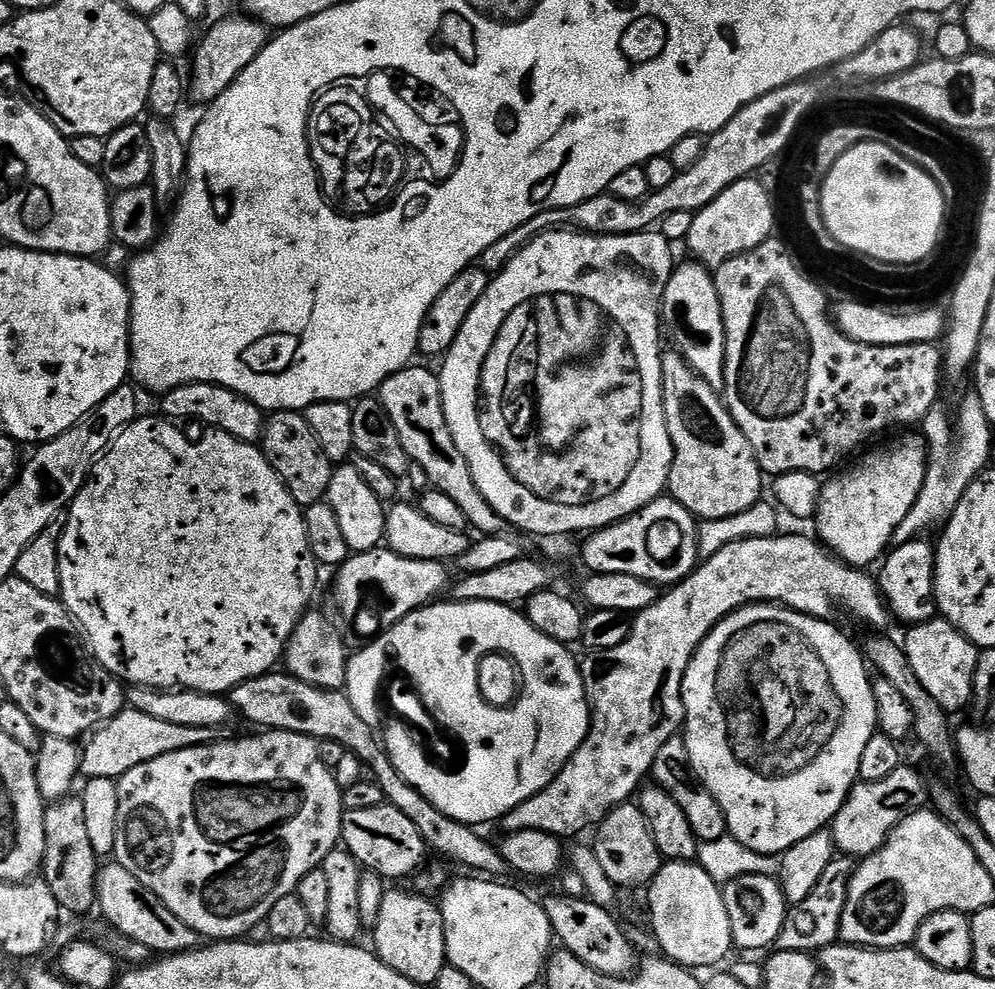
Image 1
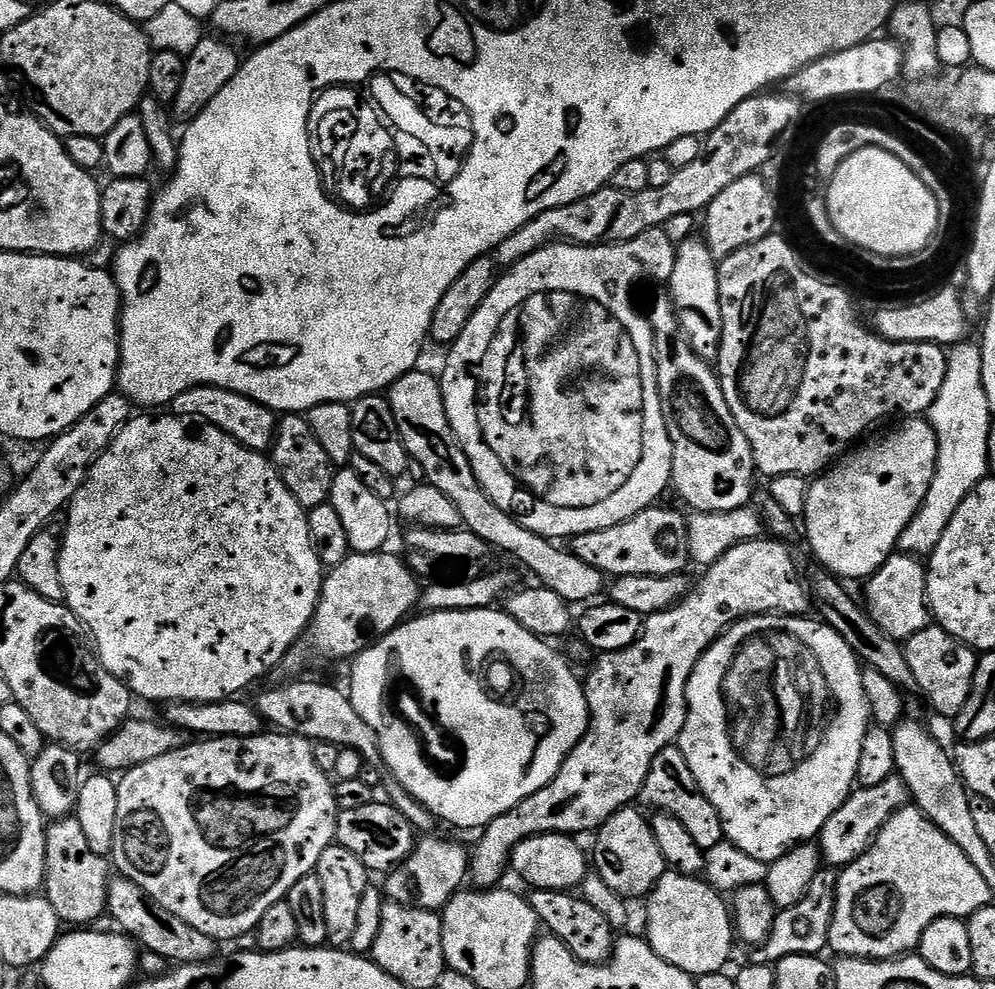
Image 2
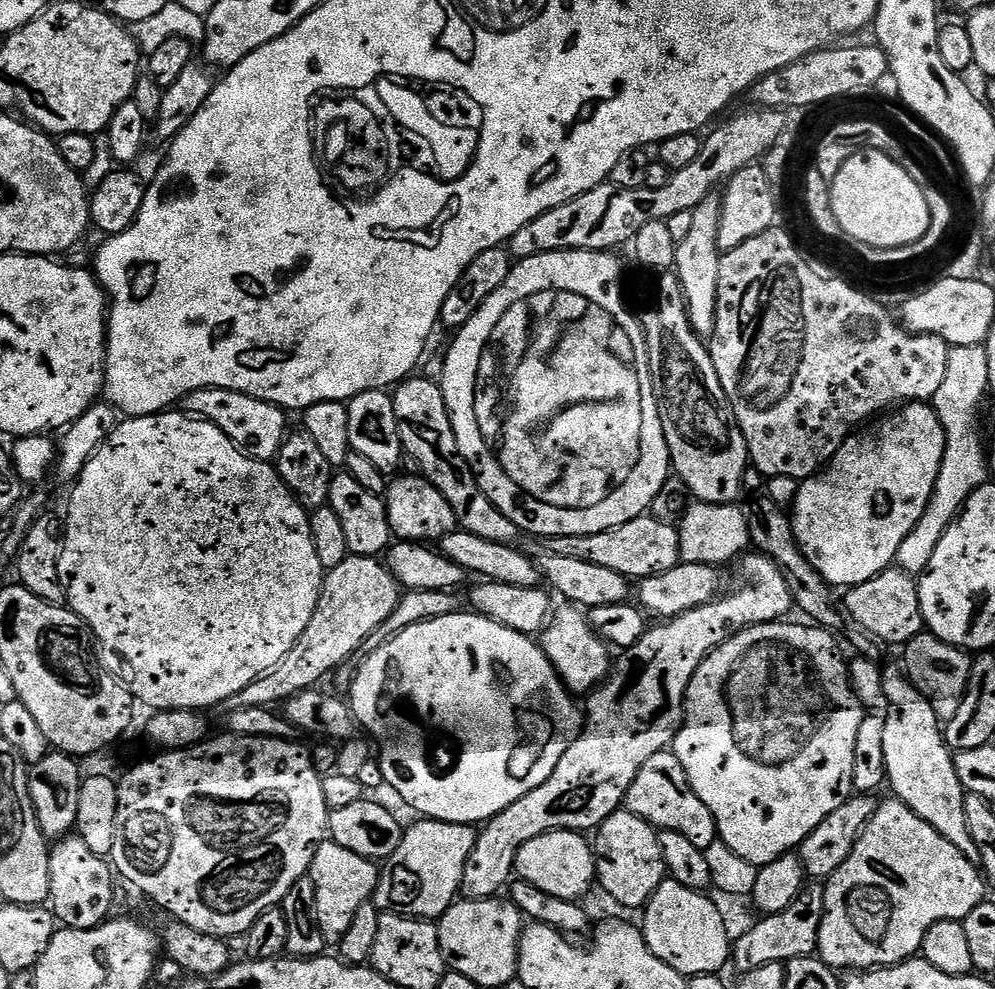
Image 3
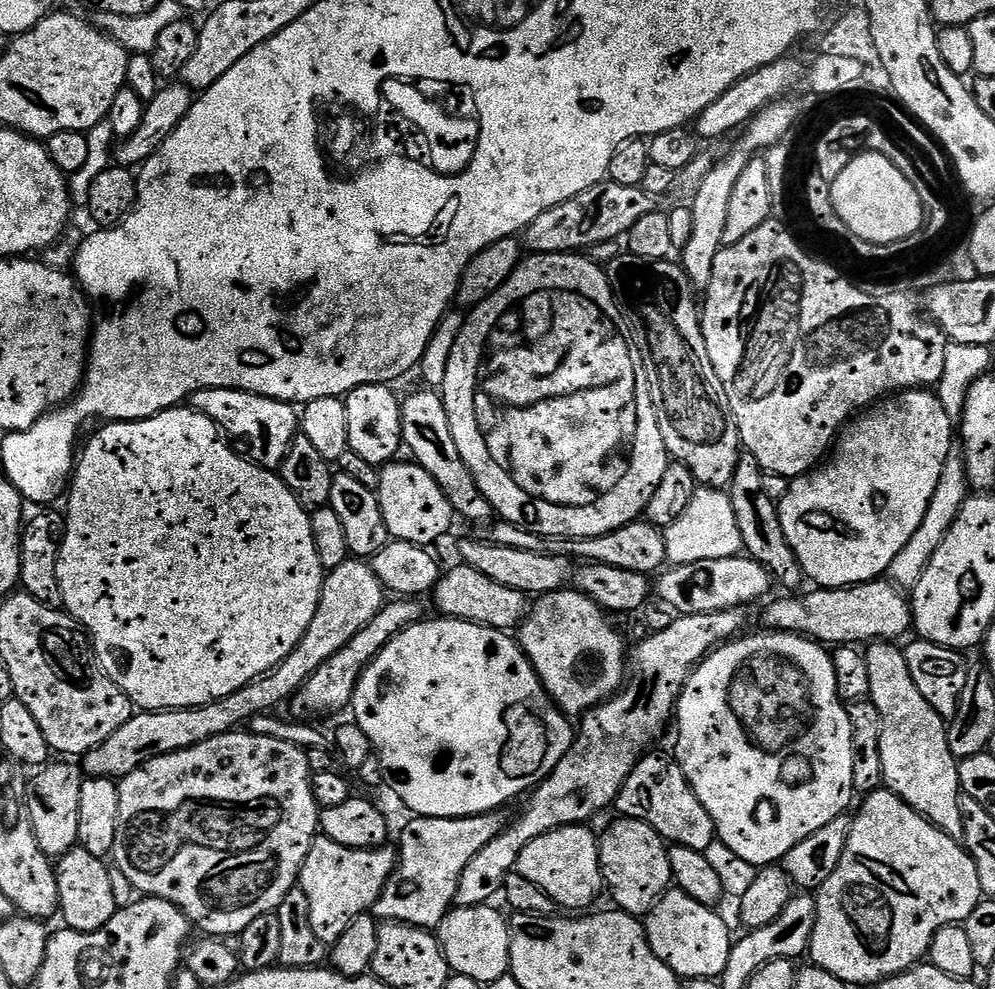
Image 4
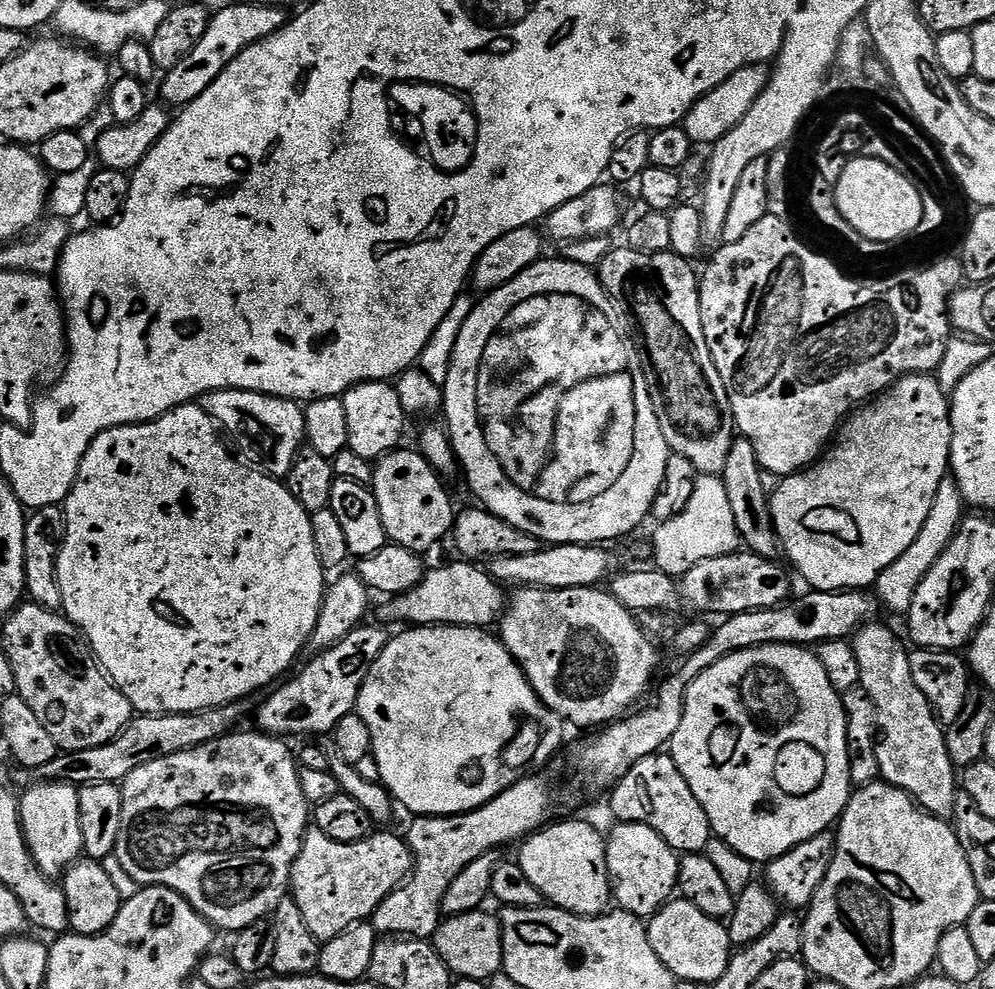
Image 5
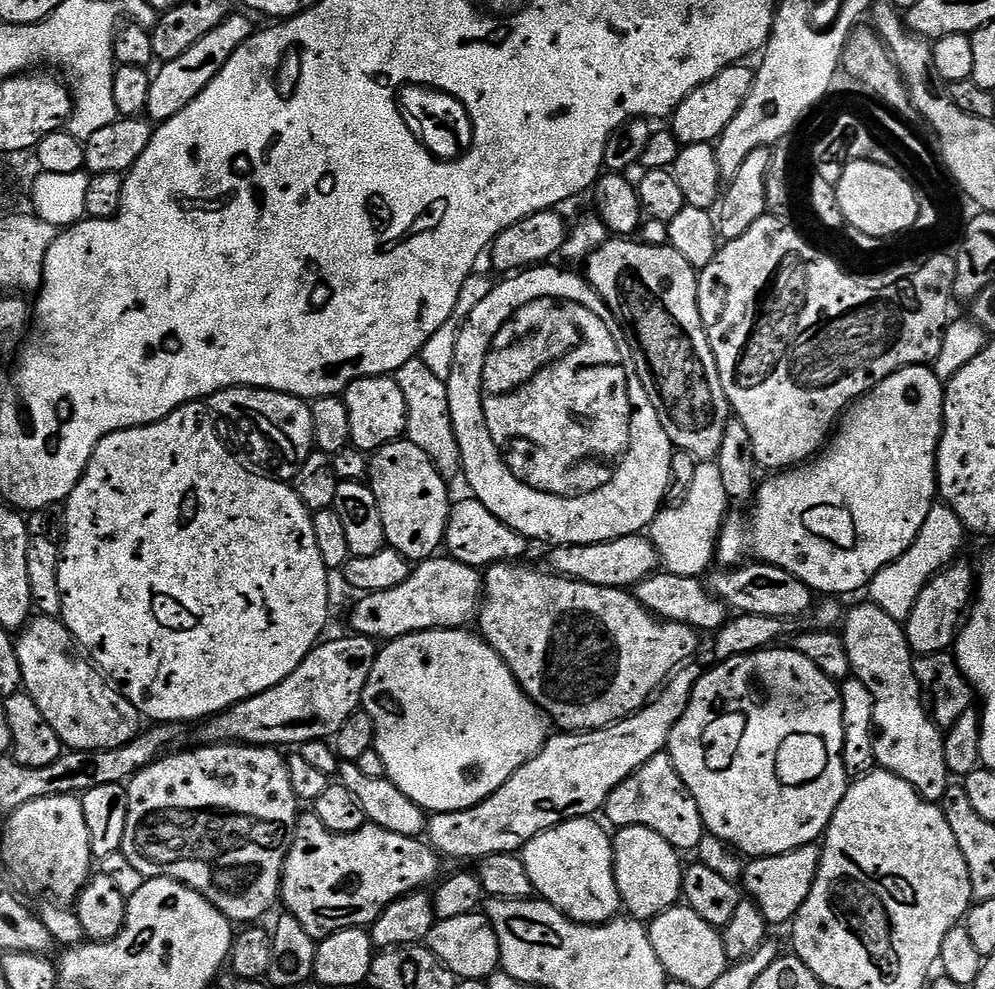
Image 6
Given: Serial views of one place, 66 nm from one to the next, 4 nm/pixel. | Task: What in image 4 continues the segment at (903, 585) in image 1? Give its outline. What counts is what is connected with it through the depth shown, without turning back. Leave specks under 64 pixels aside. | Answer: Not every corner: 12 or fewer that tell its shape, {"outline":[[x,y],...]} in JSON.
{"outline":[[884,578],[788,594],[763,627],[825,646],[896,642],[909,597]]}

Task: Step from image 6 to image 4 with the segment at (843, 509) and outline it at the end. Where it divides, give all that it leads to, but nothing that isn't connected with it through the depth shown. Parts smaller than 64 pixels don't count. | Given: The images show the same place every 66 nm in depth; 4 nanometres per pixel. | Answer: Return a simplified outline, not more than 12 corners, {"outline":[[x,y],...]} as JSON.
{"outline":[[909,388],[857,415],[778,501],[805,577],[887,573],[954,452]]}

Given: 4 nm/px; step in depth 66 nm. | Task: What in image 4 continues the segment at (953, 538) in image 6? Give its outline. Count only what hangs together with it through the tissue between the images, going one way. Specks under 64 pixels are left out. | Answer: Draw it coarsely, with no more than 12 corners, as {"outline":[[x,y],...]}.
{"outline":[[949,456],[922,526],[886,576],[918,586],[970,495],[964,457]]}

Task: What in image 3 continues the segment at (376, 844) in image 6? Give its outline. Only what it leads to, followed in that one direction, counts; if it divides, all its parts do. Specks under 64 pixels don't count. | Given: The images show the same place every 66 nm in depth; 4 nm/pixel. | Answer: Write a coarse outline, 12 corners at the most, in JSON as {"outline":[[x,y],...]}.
{"outline":[[331,842],[310,878],[325,945],[373,899],[377,861]]}

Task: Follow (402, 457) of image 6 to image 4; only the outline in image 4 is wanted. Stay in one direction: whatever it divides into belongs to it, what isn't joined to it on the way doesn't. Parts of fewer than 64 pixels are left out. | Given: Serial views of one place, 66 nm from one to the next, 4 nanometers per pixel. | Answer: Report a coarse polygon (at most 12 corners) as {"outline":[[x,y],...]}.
{"outline":[[423,467],[380,468],[393,540],[432,546],[452,528],[446,494]]}

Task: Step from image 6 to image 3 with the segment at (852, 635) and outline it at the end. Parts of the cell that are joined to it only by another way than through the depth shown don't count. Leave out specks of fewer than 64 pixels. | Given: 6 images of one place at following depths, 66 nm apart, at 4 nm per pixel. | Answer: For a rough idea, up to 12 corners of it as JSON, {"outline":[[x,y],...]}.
{"outline":[[884,668],[887,787],[979,865],[934,706]]}

